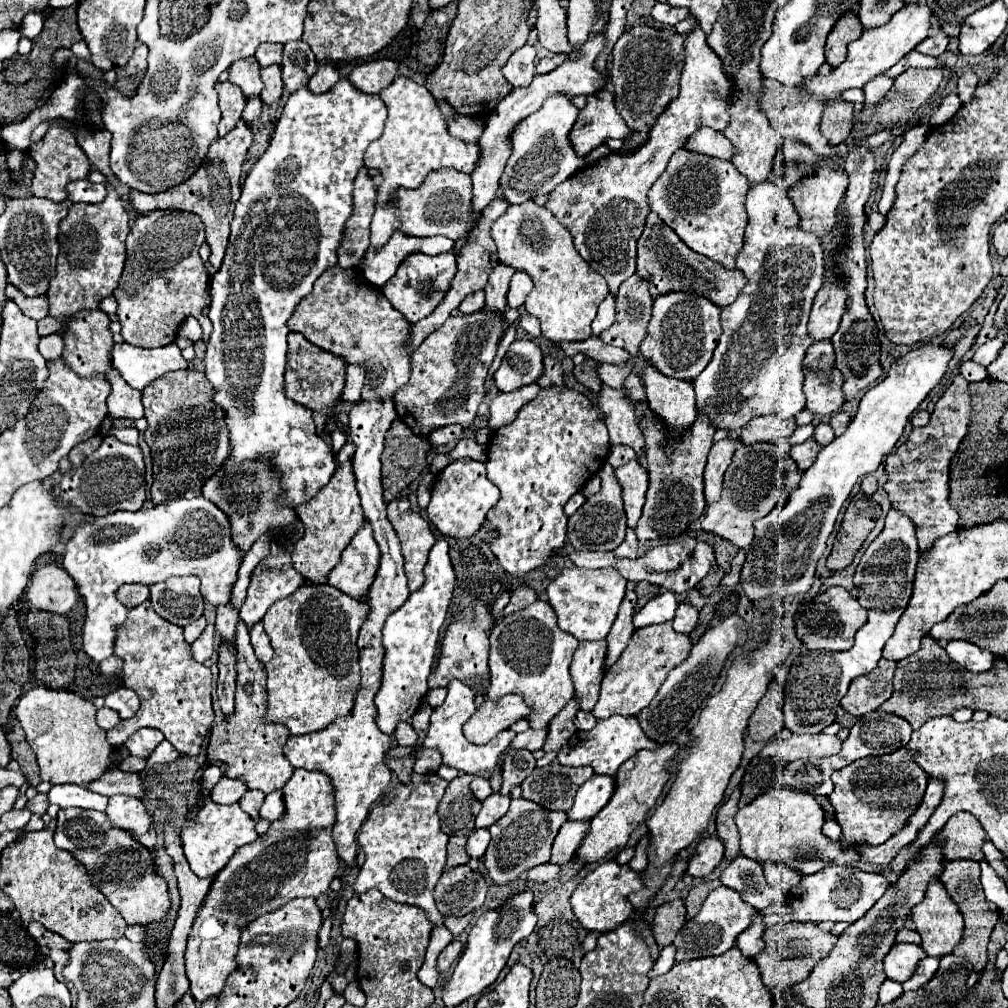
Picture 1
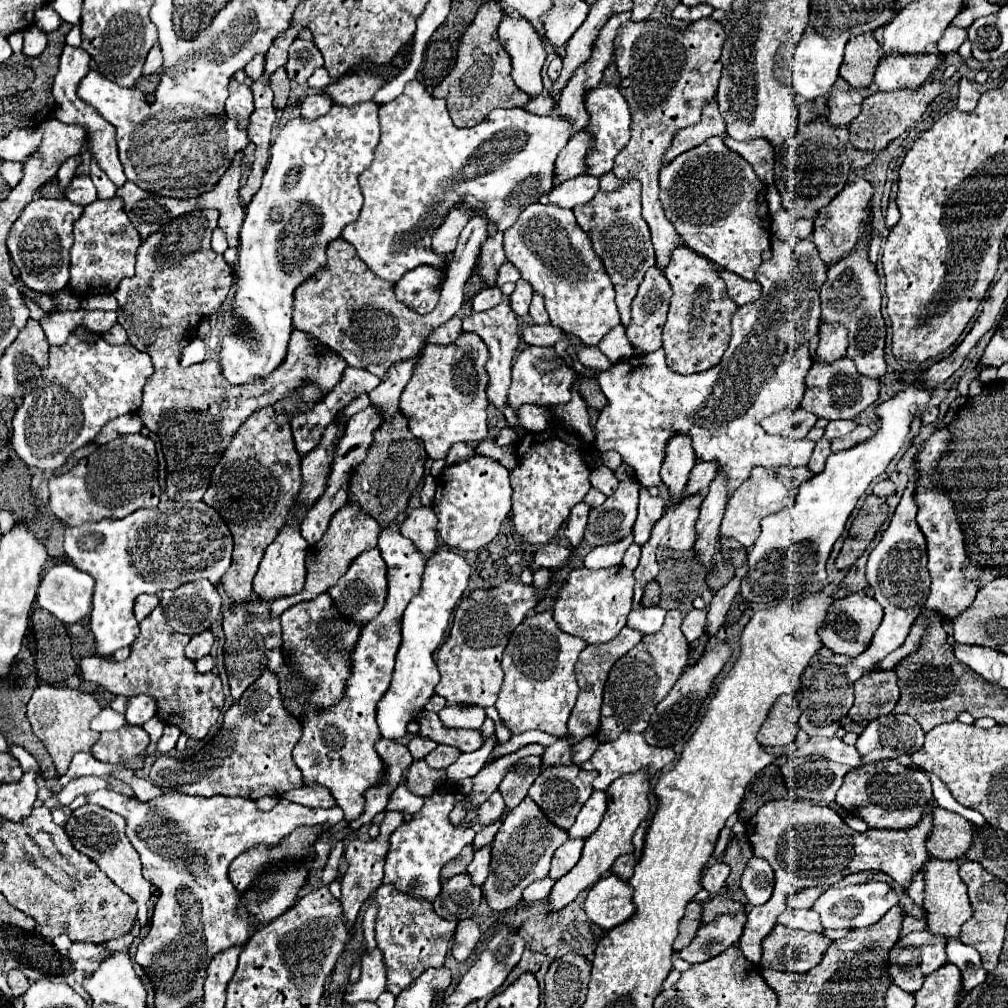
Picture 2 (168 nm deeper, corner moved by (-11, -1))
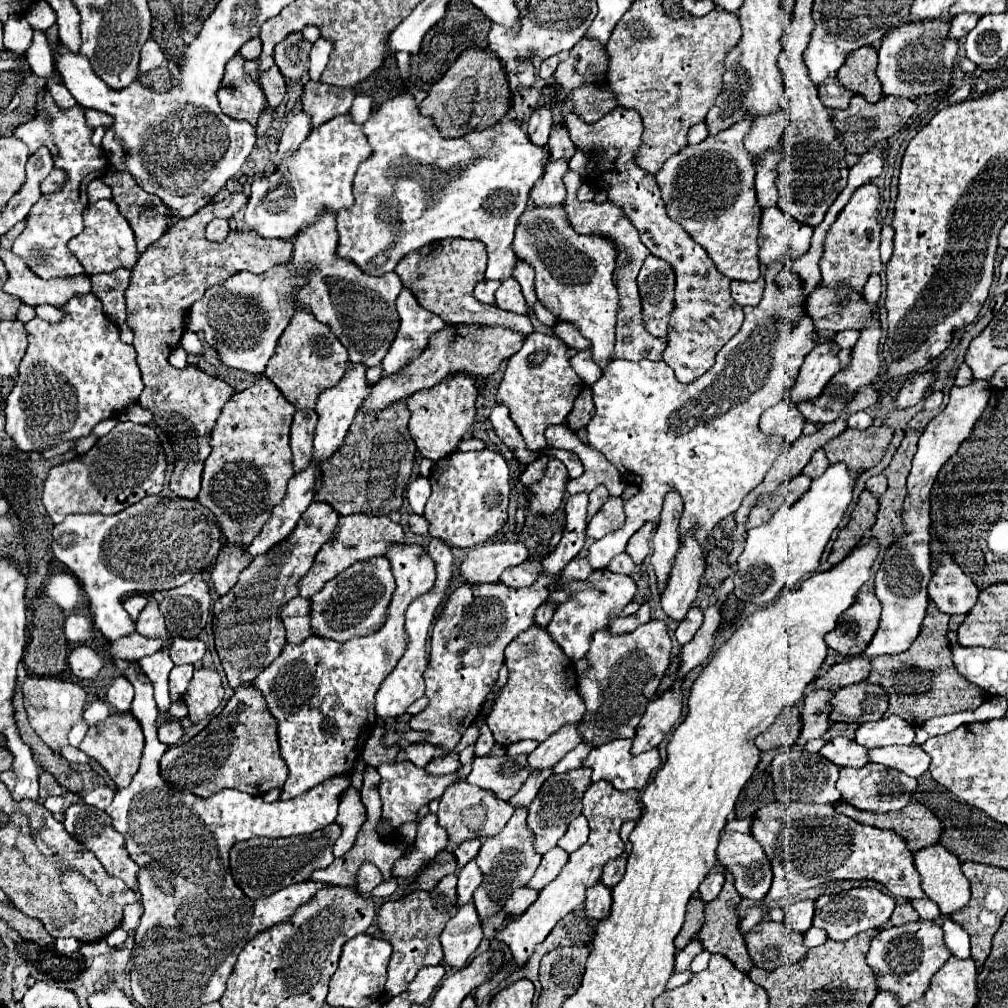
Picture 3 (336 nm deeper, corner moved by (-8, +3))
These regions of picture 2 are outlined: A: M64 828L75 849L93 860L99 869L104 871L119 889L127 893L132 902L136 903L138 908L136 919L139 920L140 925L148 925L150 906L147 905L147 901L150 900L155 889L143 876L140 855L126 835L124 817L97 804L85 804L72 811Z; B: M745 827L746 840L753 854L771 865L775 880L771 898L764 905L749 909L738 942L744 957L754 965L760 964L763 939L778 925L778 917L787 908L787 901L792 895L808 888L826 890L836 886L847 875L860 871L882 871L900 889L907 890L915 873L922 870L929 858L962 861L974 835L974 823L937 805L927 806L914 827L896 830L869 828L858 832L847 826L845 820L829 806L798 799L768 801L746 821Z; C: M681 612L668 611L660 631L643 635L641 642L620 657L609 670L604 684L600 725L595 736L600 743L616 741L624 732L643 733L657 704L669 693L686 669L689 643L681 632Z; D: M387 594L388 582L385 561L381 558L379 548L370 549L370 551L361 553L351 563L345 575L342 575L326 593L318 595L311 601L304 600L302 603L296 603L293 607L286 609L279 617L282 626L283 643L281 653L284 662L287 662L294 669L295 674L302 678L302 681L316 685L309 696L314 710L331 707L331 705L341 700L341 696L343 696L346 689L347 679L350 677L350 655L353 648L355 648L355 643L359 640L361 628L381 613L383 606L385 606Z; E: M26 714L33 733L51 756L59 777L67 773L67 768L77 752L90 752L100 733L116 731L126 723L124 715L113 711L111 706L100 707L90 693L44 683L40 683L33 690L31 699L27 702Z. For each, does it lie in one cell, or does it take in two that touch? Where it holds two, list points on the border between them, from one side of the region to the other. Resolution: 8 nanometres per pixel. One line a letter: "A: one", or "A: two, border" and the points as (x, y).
A: one
B: two, border (933, 805), (930, 833), (924, 844), (924, 849), (930, 857)
C: one
D: two, border (326, 591), (338, 612), (360, 628)
E: two, border (101, 707), (89, 722), (89, 726), (99, 733)

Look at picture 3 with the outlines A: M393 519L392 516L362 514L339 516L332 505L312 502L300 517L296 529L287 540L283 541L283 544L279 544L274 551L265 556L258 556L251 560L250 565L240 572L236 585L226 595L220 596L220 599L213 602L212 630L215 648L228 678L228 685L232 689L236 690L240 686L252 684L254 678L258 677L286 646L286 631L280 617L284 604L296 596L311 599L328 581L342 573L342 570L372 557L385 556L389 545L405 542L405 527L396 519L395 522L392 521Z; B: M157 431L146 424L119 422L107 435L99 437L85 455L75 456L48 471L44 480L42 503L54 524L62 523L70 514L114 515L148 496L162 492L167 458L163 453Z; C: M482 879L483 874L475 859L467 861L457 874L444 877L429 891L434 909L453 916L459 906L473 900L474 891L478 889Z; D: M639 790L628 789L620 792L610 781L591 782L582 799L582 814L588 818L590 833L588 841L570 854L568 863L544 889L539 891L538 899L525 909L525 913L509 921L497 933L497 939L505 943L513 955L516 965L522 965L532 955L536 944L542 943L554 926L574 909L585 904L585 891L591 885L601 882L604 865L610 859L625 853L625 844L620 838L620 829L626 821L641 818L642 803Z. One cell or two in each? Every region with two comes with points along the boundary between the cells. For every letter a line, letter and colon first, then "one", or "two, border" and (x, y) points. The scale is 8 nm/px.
A: two, border (339, 516), (333, 533), (317, 551), (309, 568), (297, 581), (296, 585), (299, 595)
B: one
C: two, border (457, 874), (456, 892), (459, 905)
D: one

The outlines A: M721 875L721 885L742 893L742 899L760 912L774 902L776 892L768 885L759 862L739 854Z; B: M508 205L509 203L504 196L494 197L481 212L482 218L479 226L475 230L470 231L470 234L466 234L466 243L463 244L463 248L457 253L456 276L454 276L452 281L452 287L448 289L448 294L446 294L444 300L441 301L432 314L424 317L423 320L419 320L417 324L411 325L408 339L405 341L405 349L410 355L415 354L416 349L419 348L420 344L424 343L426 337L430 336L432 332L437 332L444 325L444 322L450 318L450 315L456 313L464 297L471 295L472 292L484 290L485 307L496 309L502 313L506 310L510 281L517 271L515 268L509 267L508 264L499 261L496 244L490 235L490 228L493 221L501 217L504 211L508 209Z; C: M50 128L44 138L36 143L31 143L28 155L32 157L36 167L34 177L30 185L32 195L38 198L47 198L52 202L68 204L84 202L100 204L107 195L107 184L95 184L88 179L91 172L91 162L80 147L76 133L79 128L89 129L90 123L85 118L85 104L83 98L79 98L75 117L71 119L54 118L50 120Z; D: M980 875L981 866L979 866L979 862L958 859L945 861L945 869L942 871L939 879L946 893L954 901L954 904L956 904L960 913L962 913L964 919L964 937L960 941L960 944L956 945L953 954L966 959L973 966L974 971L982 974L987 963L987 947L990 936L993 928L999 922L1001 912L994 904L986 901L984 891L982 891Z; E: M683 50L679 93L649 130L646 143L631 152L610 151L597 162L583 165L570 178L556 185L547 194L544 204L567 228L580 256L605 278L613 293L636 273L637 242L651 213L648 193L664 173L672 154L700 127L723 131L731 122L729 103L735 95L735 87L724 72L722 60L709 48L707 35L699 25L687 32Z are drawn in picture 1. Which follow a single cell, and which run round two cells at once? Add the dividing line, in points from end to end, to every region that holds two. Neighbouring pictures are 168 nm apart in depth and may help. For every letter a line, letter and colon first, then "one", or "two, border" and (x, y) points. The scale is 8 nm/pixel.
A: one
B: two, border (499, 261), (491, 269), (484, 289)
C: two, border (87, 179), (75, 179), (67, 184), (67, 201)
D: one
E: one

